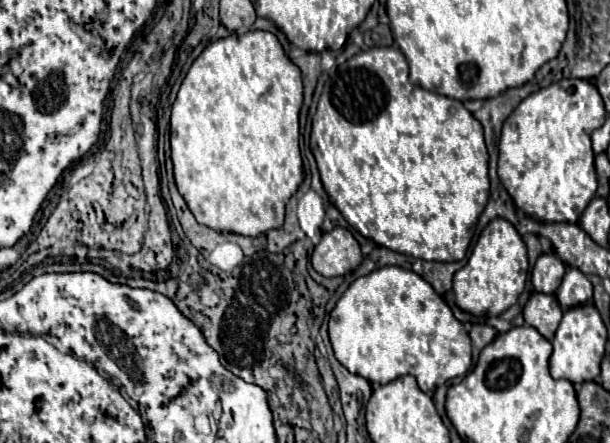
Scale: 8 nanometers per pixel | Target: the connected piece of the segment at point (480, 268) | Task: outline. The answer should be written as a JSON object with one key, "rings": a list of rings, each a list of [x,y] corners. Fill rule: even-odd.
{"rings":[[[502,217],[492,219],[472,249],[468,263],[454,275],[454,297],[462,311],[478,317],[504,313],[518,301],[528,277],[528,253],[520,233]]]}

